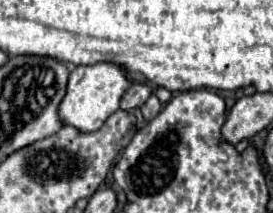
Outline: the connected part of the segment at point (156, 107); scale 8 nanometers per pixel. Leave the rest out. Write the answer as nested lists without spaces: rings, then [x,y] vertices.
[[[152,93],[150,97],[148,97],[148,101],[142,105],[142,115],[144,115],[144,119],[154,119],[156,115],[160,113],[160,101],[158,101],[158,97]]]

